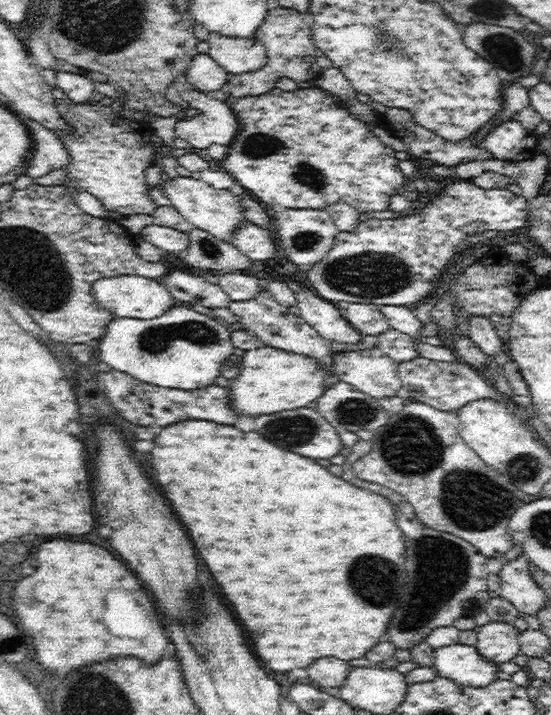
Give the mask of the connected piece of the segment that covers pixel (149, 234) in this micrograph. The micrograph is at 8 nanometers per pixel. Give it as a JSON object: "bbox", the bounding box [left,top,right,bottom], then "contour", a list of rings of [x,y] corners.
{"bbox":[137,223,190,256],"contour":[[[154,223],[144,227],[137,238],[151,242],[164,252],[173,252],[183,256],[190,244],[189,236],[190,234],[175,230],[175,228],[158,226]]]}

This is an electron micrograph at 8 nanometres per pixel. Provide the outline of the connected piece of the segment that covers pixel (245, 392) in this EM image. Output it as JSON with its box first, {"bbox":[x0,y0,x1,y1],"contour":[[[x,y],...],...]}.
{"bbox":[232,345,326,416],"contour":[[[262,345],[247,350],[242,356],[240,374],[232,382],[232,406],[244,416],[274,414],[305,407],[324,394],[326,378],[326,369],[320,367],[316,359]]]}

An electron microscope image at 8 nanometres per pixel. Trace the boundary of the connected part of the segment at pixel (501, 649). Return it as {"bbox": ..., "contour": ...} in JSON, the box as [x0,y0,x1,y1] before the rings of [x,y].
{"bbox":[475,621,520,666],"contour":[[[491,621],[477,632],[475,647],[484,659],[499,666],[520,654],[519,634],[511,623]]]}

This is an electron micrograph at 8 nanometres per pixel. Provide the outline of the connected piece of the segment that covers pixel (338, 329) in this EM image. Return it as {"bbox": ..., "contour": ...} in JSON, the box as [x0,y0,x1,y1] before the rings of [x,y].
{"bbox":[295,284,363,344],"contour":[[[304,284],[302,290],[295,292],[295,297],[300,310],[299,315],[320,336],[352,344],[358,343],[363,338],[362,332],[350,325],[334,302],[322,298],[308,284]]]}

